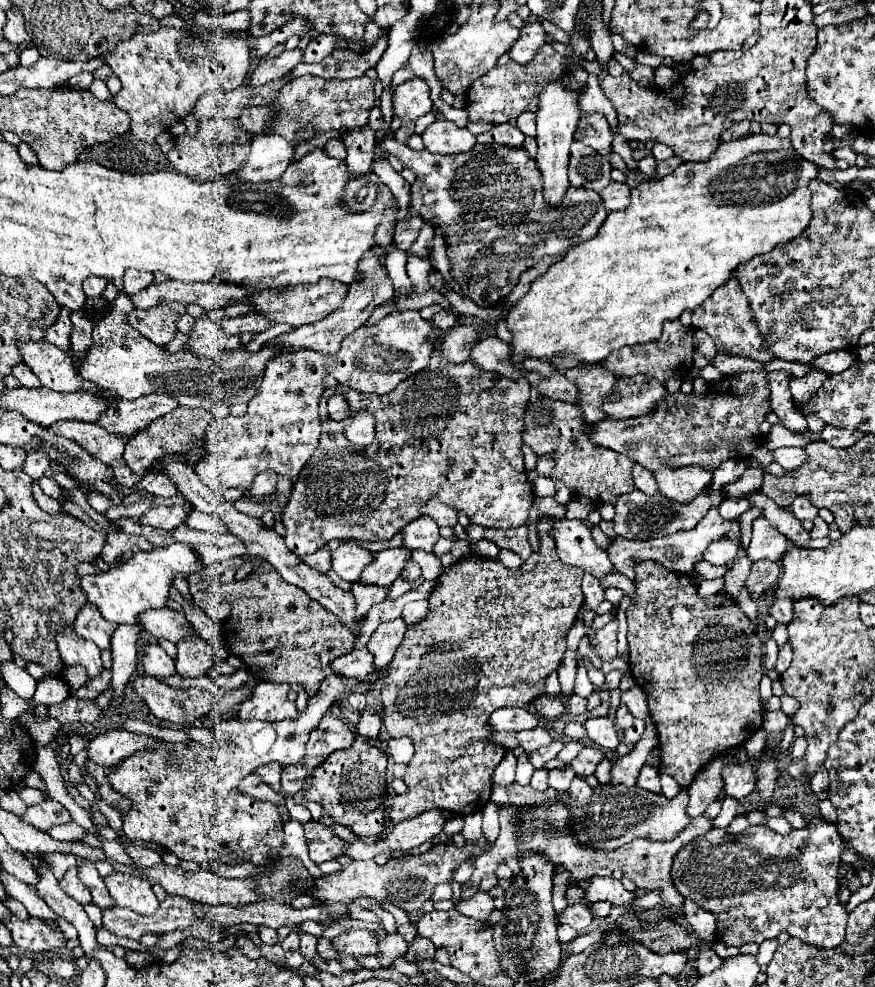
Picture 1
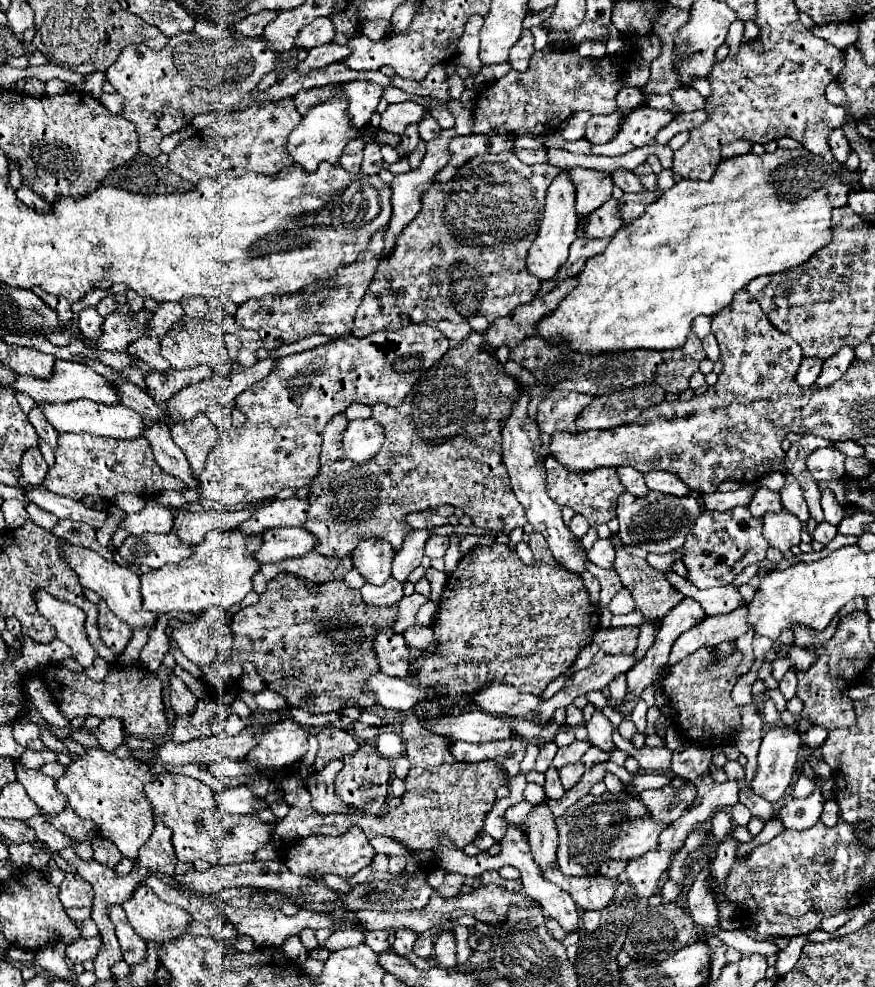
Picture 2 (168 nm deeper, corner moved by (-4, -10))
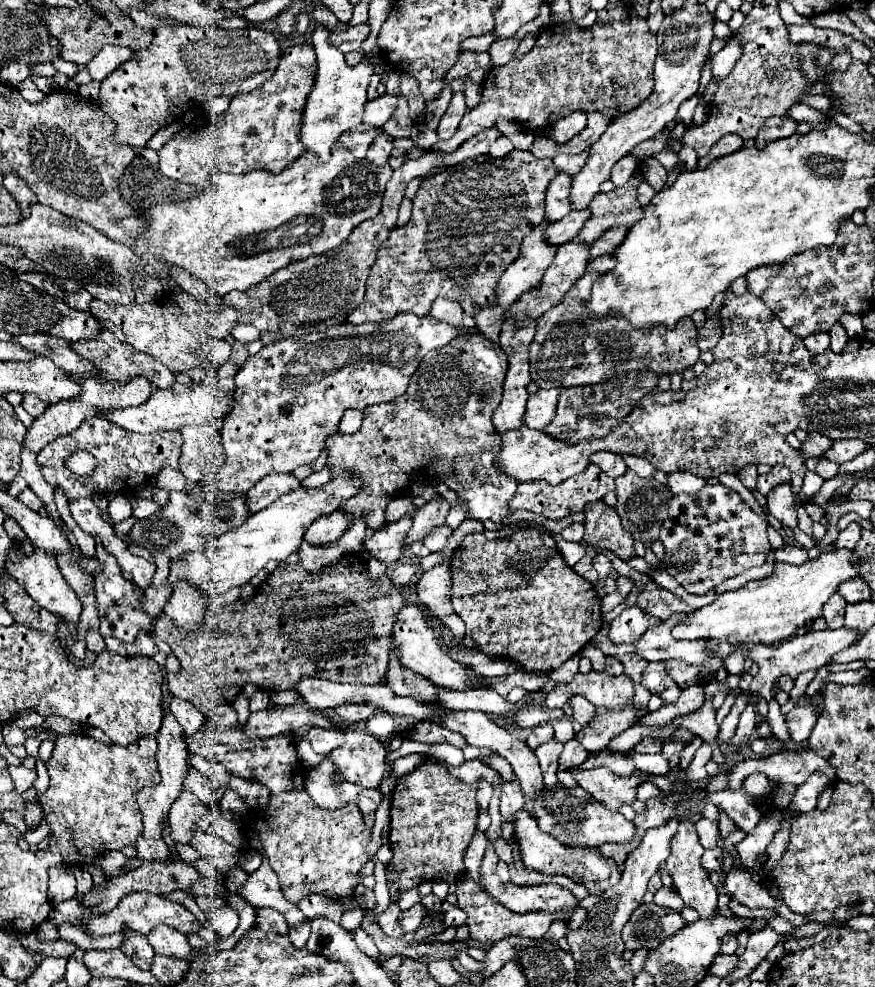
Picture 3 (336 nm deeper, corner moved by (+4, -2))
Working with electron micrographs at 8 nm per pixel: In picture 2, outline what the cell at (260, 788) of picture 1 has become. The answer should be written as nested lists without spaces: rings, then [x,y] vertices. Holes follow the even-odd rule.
[[[238,787],[238,789],[224,789],[222,793],[216,793],[216,805],[228,813],[250,813],[258,815],[258,803],[260,799],[248,789],[248,787]]]

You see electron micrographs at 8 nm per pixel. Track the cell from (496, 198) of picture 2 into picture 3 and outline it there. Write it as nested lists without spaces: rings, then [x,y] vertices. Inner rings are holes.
[[[512,151],[502,159],[480,155],[424,179],[416,193],[410,221],[400,229],[392,229],[378,249],[376,263],[366,283],[364,301],[348,315],[348,323],[380,323],[404,311],[422,317],[428,315],[436,297],[456,299],[464,313],[474,317],[494,301],[494,289],[500,275],[516,261],[520,243],[524,235],[528,235],[528,193],[532,193],[532,189],[544,189],[544,171],[556,171],[552,159],[536,159],[528,151]]]

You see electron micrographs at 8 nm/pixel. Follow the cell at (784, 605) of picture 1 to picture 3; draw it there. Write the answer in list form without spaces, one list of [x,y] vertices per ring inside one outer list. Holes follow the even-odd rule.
[[[832,595],[826,601],[822,617],[828,623],[828,629],[840,629],[840,627],[844,627],[844,607],[846,607],[846,601],[840,595]]]

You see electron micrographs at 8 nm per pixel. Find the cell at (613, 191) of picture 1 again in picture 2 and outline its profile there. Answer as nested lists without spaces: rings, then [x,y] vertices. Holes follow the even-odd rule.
[[[610,197],[602,207],[592,211],[582,225],[590,237],[612,237],[624,225],[624,219],[620,219],[620,203]]]

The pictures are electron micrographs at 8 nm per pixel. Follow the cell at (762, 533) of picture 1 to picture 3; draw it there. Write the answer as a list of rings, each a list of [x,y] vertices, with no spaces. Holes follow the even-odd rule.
[[[782,483],[780,487],[772,489],[768,495],[768,509],[770,513],[780,519],[780,523],[788,529],[794,529],[798,525],[798,515],[796,515],[796,503],[806,503],[804,493],[794,493],[790,483]]]

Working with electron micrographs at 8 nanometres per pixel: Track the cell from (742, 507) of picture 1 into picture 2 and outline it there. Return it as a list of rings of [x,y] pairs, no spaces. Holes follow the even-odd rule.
[[[760,487],[752,499],[752,503],[748,505],[748,511],[752,513],[752,517],[762,517],[766,513],[776,513],[782,511],[782,503],[780,503],[780,493],[776,491],[768,491],[764,487]]]

